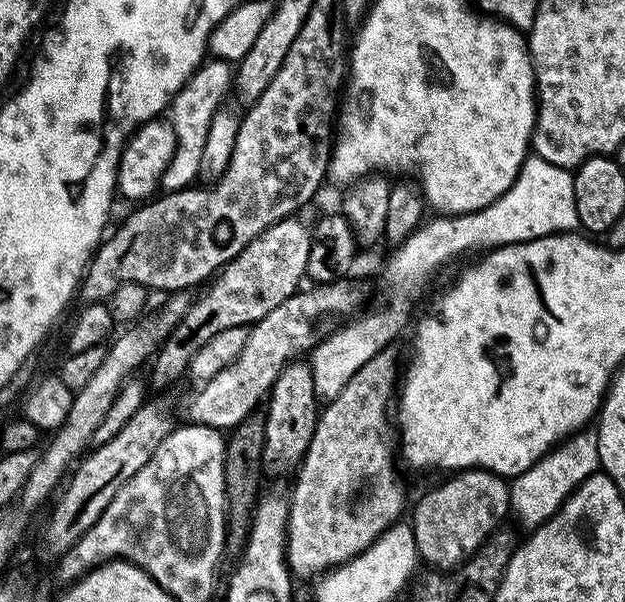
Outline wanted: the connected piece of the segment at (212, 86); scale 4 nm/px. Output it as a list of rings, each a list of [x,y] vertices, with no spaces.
[[[207,59],[185,82],[181,91],[177,91],[169,106],[169,120],[173,127],[173,135],[177,135],[177,147],[173,151],[173,159],[169,159],[169,167],[165,167],[162,183],[164,190],[186,189],[198,178],[201,151],[205,148],[205,138],[209,136],[209,123],[213,123],[213,115],[224,106],[226,101],[223,100],[229,97],[232,89],[232,62]]]

